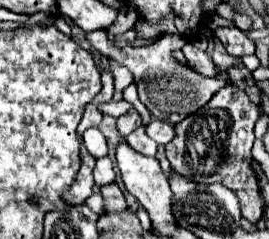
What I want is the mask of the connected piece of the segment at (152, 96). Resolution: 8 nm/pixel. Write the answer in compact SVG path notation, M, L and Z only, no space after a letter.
M104 30L84 32L84 36L100 54L110 56L112 60L120 62L122 66L126 66L134 74L134 82L138 86L140 102L152 112L152 116L166 120L170 124L178 124L186 116L194 114L198 108L202 108L210 100L210 96L218 88L224 86L222 80L206 78L206 76L194 72L192 68L180 64L174 58L174 50L182 48L182 44L186 44L186 40L182 36L160 36L158 40L142 46L142 50L122 50L122 48L114 46L114 42L108 40Z

